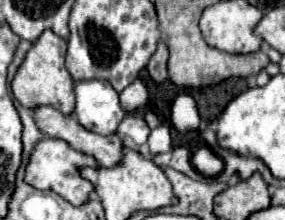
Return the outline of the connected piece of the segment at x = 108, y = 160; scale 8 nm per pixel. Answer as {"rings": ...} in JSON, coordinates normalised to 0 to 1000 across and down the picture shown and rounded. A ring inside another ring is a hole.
{"rings":[[[126,482],[119,491],[119,555],[147,609],[175,627],[218,627],[274,691],[330,709],[344,755],[393,764],[428,718],[428,636],[414,609],[337,609],[302,591],[267,555],[260,527],[232,527],[182,482]]]}

